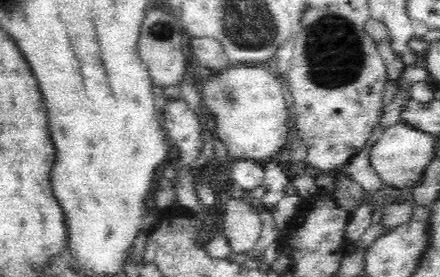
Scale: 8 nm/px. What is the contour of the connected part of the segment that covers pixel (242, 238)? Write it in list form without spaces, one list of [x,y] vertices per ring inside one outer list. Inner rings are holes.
[[[246,190],[244,199],[232,199],[226,203],[222,215],[222,235],[228,240],[232,253],[245,254],[253,251],[256,241],[260,239],[262,223],[258,209],[260,203],[253,206],[250,190]],[[258,206],[258,208],[256,208]]]

